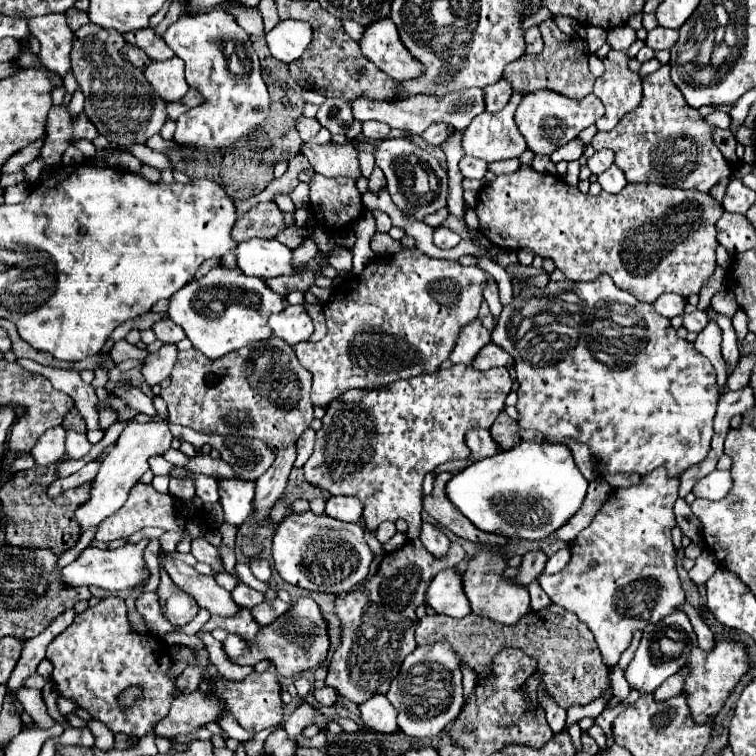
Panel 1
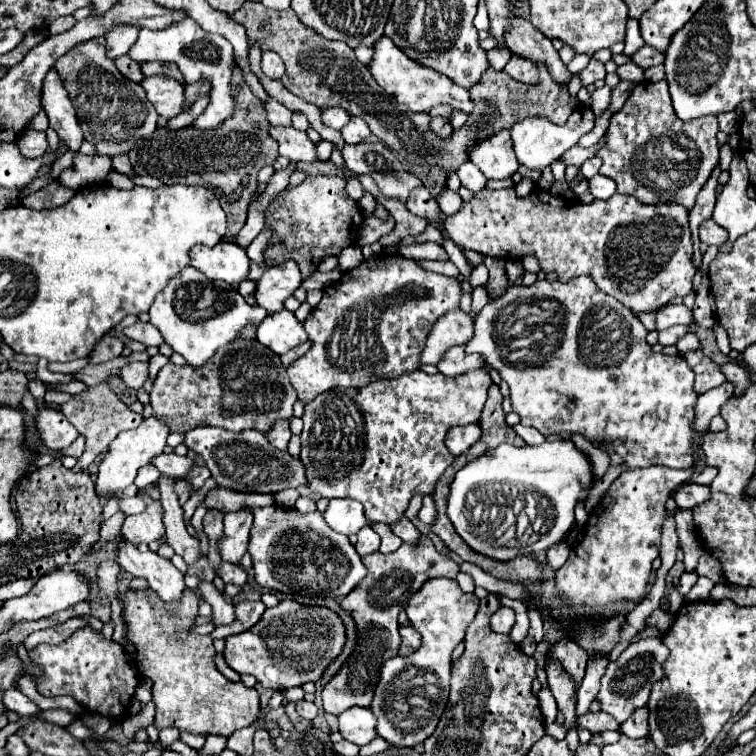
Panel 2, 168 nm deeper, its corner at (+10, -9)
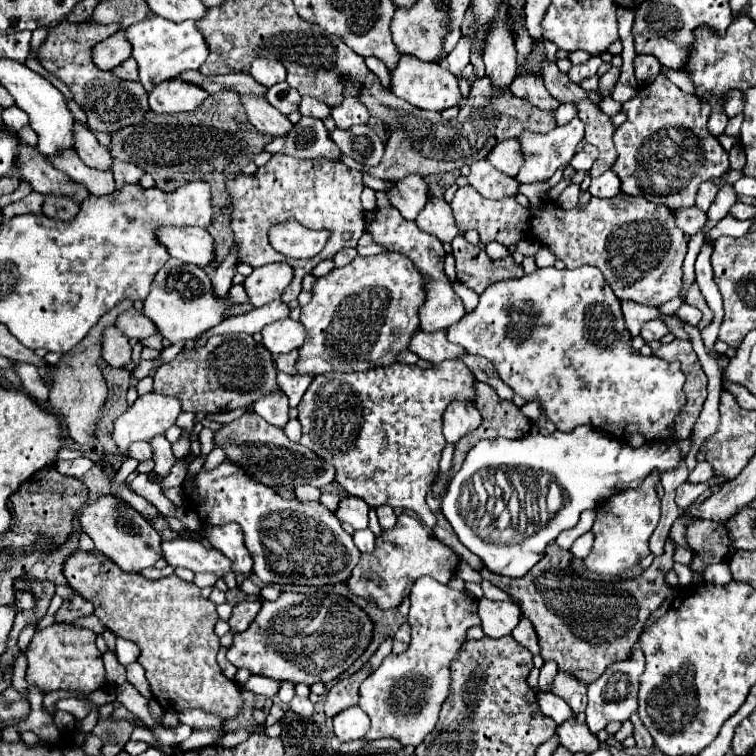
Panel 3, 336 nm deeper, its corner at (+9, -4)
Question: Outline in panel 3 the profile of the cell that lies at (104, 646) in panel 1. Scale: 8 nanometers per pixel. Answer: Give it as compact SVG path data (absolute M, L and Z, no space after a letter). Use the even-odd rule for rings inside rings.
M53 623L51 627L37 631L29 643L29 647L25 649L25 657L27 657L27 683L33 683L35 687L39 687L43 693L49 691L57 691L57 689L65 689L65 691L75 691L75 693L83 693L89 695L97 689L103 689L107 685L105 679L105 669L103 669L103 659L101 653L95 645L95 633L89 629L81 629L81 627L71 627L69 623Z

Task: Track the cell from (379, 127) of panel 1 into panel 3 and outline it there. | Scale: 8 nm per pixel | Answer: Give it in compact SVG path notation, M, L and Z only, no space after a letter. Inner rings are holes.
M347 85L347 99L345 99L341 105L333 107L331 117L333 117L333 121L337 123L339 129L351 129L351 127L355 127L355 125L367 125L367 121L369 121L369 111L367 111L367 107L361 105L361 103L353 97L353 93L355 93L355 89L351 89L351 87Z

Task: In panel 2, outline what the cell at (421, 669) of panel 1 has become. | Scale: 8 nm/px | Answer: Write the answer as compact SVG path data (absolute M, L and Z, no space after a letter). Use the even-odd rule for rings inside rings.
M432 578L428 582L424 582L424 586L408 600L406 606L406 614L410 624L422 636L422 644L420 648L406 656L406 658L392 658L388 662L384 662L384 666L380 668L380 680L376 684L374 690L374 700L370 710L374 712L378 724L376 724L376 732L378 736L382 736L384 740L388 740L390 744L398 746L398 748L412 748L414 744L422 744L436 728L444 708L446 708L446 700L448 700L448 692L450 692L450 666L452 666L452 650L456 648L456 644L460 640L464 640L464 632L468 628L468 624L474 620L478 610L478 598L474 594L466 594L458 588L456 580L448 580L448 578Z

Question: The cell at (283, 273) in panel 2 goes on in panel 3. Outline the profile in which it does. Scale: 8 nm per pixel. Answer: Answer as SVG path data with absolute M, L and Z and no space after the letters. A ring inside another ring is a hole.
M269 263L253 269L245 279L245 291L251 297L251 305L263 307L271 301L279 301L285 287L293 281L293 267L287 263Z

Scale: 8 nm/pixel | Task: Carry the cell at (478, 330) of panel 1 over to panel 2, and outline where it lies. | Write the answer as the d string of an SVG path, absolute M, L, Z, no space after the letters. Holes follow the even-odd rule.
M462 308L450 310L432 326L428 342L424 346L424 354L420 356L420 364L438 364L448 348L466 344L472 338L472 330L472 318Z

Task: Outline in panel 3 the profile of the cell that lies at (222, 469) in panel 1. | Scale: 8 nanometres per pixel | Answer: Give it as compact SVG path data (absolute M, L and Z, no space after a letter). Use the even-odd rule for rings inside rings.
M133 443L131 445L131 457L133 459L137 459L137 461L145 461L145 459L151 459L153 457L153 447L151 447L151 443Z

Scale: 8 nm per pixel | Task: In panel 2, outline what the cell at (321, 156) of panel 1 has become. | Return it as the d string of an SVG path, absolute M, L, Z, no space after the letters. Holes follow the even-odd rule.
M270 126L268 134L280 144L280 154L292 162L318 162L316 146L310 142L306 132L296 130L294 126Z

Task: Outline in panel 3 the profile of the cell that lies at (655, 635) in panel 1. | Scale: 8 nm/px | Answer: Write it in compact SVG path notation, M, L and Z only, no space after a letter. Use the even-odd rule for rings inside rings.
M635 643L629 659L609 665L609 669L593 685L587 687L589 703L587 703L585 715L587 715L587 727L591 729L591 733L605 729L609 721L625 721L637 711L637 691L639 691L639 679L643 673L645 673L645 657L641 653L641 645Z

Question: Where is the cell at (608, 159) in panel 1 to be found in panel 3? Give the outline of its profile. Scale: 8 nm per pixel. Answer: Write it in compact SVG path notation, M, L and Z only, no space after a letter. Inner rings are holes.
M585 147L583 151L579 151L579 153L571 159L571 167L577 169L577 171L589 171L591 165L595 163L595 157L597 157L597 153L595 153L593 149Z

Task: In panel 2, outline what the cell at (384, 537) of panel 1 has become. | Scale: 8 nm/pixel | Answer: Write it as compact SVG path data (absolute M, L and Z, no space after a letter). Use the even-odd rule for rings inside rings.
M366 526L366 528L362 528L362 530L358 532L356 550L358 550L358 554L360 554L360 556L376 552L376 550L378 550L378 546L380 546L380 536L378 536L370 526Z

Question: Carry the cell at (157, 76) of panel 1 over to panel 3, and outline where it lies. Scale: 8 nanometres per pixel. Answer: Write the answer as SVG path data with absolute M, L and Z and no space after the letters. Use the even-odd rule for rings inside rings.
M167 79L153 87L149 93L149 107L157 113L179 113L179 111L195 111L201 101L209 97L201 87L179 81Z

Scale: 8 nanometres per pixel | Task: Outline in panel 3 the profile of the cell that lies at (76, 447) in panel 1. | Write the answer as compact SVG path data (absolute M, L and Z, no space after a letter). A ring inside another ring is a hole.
M19 363L19 365L15 367L15 373L23 379L25 391L27 391L35 401L39 401L41 405L45 405L47 399L49 399L49 389L43 385L37 367L33 367L33 365L29 365L29 363Z

